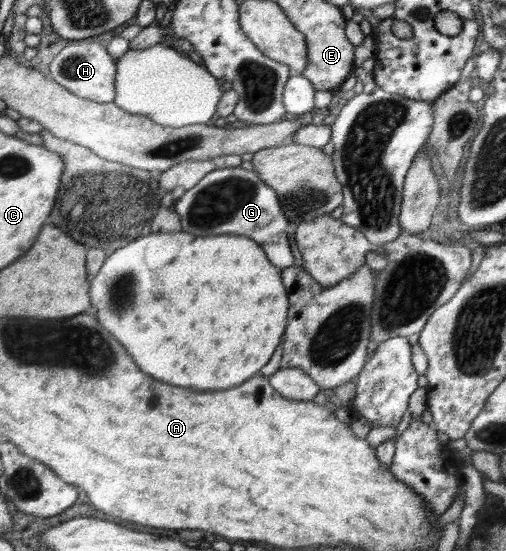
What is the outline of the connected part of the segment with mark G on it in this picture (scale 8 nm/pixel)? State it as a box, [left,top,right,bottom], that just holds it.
[174,167,294,268]

